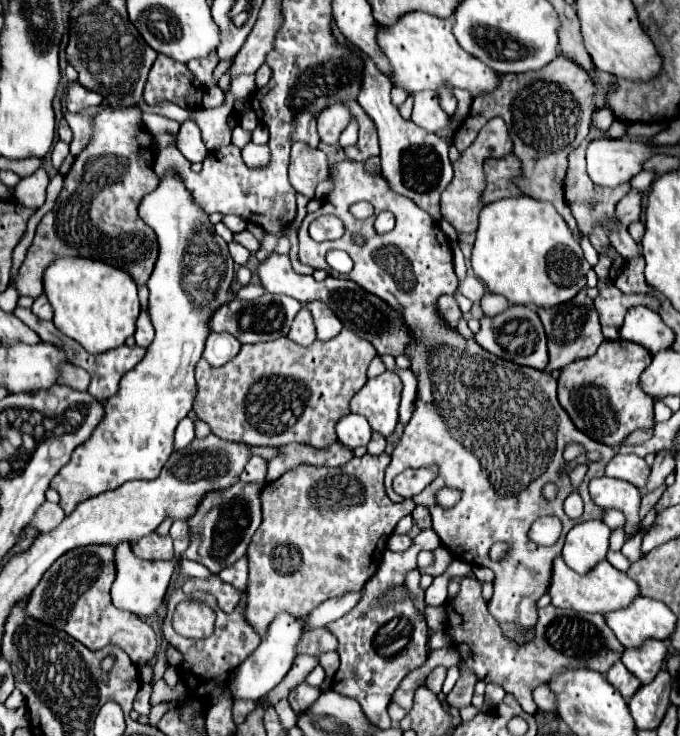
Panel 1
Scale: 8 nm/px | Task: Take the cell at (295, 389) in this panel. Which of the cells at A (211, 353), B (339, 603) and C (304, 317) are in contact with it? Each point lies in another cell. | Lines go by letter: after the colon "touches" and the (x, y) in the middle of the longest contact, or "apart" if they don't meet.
A: touches (224, 363)
B: apart
C: touches (298, 343)

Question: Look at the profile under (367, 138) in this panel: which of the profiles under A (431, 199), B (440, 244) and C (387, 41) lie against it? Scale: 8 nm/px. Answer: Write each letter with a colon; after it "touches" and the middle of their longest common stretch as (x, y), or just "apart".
A: touches (373, 124)
B: touches (355, 160)
C: apart

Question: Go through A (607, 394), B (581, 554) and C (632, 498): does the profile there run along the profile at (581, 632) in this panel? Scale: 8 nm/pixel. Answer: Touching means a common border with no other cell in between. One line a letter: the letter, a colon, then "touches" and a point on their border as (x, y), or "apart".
A: apart
B: apart
C: apart

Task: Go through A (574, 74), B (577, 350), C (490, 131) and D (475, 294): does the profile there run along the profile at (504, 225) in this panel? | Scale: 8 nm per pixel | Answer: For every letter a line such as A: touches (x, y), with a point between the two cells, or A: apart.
A: touches (555, 209)
B: touches (561, 303)
C: touches (478, 218)
D: touches (480, 280)

